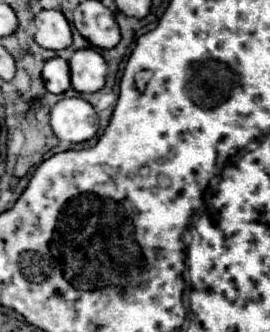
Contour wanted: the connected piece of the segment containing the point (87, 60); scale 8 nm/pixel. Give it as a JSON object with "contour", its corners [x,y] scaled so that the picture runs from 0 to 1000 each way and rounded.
{"contour":[[[322,142],[278,154],[270,172],[256,178],[256,202],[263,202],[263,262],[278,274],[344,280],[389,256],[396,190],[352,148]]]}

